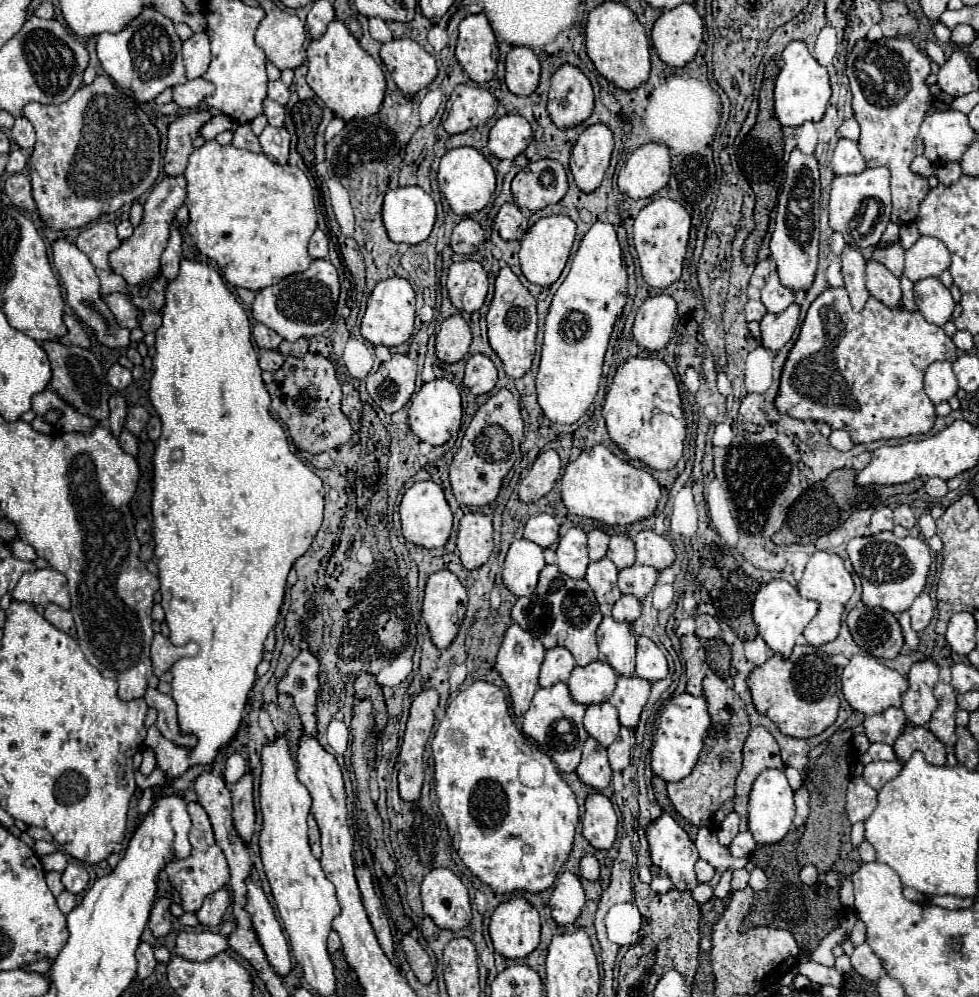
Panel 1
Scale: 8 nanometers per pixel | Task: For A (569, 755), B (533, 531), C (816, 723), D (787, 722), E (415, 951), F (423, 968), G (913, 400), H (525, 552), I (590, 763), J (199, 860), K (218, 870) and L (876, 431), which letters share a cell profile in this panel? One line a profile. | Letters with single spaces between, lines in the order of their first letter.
A
B
C D
E F
G L
H
I
J K

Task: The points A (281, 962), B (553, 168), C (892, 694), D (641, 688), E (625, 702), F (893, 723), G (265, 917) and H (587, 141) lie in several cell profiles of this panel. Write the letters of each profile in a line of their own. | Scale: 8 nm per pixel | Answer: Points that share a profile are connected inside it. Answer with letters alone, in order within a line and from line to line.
A G
B
C
D E
F
H

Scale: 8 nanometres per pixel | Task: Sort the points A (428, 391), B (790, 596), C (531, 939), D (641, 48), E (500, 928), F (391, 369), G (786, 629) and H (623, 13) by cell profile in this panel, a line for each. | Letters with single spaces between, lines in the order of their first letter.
A
B G
C E
D H
F

